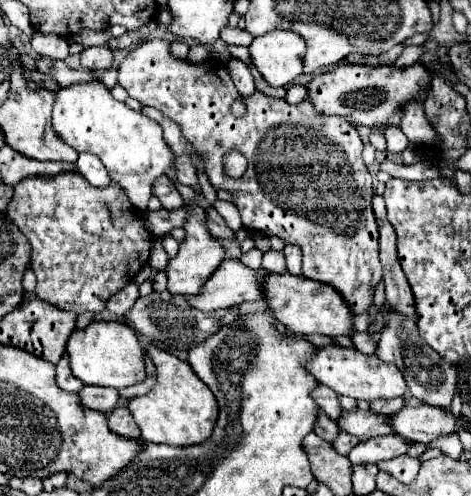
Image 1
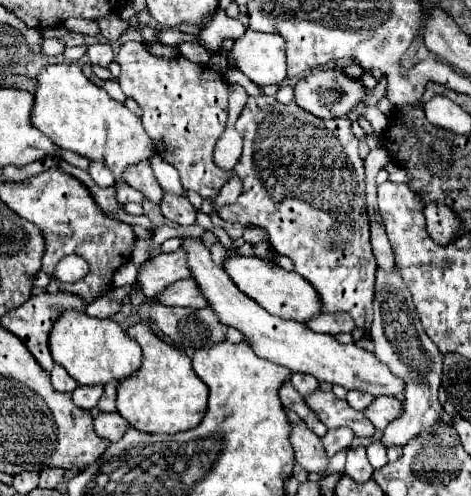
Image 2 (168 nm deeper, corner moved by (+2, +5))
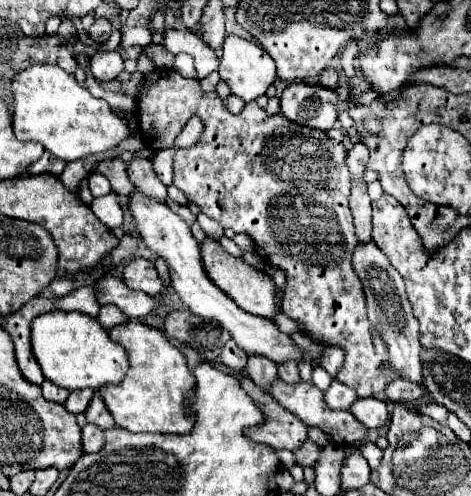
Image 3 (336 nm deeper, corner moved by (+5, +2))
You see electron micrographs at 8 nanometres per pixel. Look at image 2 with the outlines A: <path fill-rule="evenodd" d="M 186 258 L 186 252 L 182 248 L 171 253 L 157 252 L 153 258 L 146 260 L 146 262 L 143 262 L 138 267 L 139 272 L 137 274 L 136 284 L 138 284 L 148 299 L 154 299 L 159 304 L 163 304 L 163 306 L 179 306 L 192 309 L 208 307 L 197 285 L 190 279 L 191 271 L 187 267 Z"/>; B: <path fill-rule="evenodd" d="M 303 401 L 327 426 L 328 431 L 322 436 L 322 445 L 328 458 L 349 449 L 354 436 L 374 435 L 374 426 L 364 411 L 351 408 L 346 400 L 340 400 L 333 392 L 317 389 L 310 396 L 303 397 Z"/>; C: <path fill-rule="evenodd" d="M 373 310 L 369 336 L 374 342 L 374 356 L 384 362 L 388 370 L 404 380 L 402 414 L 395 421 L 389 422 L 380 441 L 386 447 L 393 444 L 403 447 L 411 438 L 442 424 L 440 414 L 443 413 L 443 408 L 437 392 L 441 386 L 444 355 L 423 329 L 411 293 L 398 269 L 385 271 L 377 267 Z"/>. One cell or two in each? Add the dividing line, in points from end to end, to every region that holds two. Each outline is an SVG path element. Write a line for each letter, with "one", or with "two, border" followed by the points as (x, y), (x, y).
A: two, border (189, 279), (183, 278), (173, 281), (159, 291), (154, 298)
B: two, border (328, 429), (346, 426), (354, 435)
C: one

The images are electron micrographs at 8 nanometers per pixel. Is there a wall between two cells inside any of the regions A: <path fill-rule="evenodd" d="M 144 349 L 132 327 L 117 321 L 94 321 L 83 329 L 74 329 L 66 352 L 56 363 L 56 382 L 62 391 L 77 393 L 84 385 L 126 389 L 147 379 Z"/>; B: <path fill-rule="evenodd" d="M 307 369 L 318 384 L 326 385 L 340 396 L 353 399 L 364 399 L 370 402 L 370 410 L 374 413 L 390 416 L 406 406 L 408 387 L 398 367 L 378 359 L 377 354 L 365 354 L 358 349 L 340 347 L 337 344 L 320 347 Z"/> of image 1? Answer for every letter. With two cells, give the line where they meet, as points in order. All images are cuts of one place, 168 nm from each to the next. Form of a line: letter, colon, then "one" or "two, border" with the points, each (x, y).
A: two, border (66, 352), (70, 370), (84, 384)
B: two, border (404, 396), (378, 398), (369, 401)

